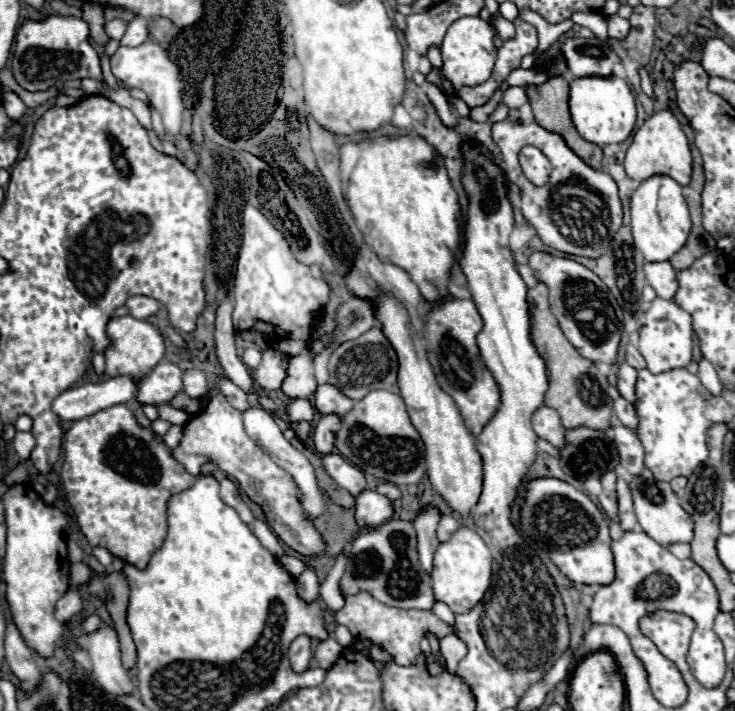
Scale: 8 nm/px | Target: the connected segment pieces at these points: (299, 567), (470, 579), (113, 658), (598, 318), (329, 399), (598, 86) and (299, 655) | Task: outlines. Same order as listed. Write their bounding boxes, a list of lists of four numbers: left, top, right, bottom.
[[279,556,311,576],[431,526,491,614],[75,622,133,694],[529,252,623,364],[315,384,353,418],[569,76,637,146],[289,636,313,672]]

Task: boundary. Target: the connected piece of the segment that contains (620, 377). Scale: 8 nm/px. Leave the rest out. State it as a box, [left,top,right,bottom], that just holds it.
[617,362,637,402]

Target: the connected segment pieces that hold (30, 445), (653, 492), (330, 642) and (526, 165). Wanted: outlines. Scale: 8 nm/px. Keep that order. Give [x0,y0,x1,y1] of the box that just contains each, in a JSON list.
[[13,432,35,462],[629,476,693,546],[315,638,343,670],[519,146,551,186]]

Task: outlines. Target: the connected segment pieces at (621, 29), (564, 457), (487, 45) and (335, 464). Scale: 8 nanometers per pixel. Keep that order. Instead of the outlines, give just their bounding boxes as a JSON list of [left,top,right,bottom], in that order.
[[609,14,629,40],[559,428,619,482],[427,16,497,90],[321,454,367,496]]

